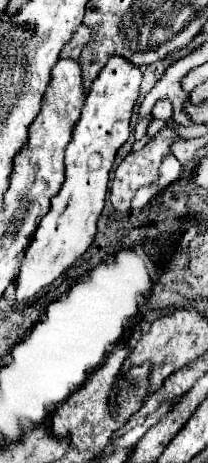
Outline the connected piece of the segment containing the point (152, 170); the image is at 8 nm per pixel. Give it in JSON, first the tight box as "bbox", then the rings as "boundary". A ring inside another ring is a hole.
{"bbox":[111,127,181,213],"boundary":[[[163,127],[141,151],[129,153],[115,173],[115,185],[111,185],[111,203],[117,213],[127,213],[135,191],[143,185],[159,181],[159,167],[171,153],[171,145],[181,139],[171,127]]]}

